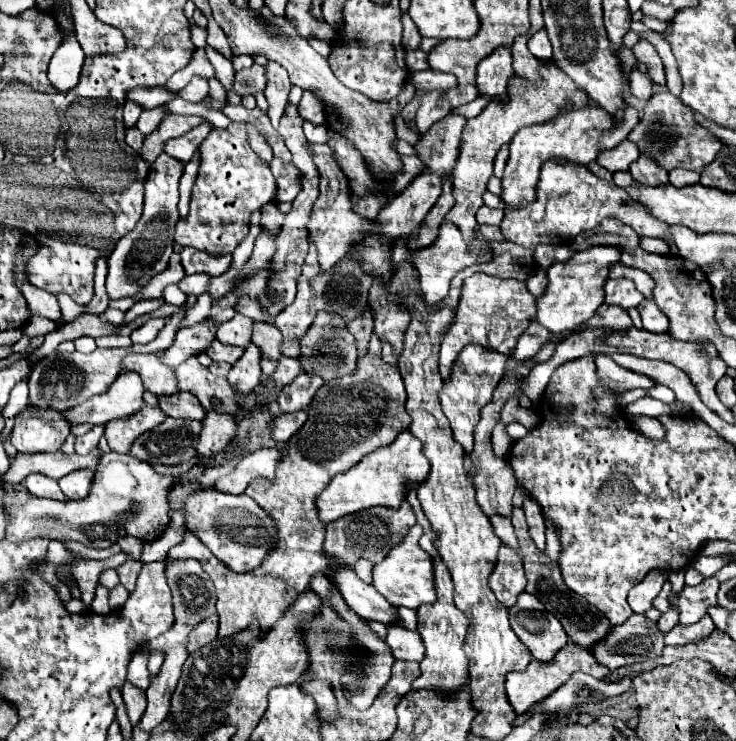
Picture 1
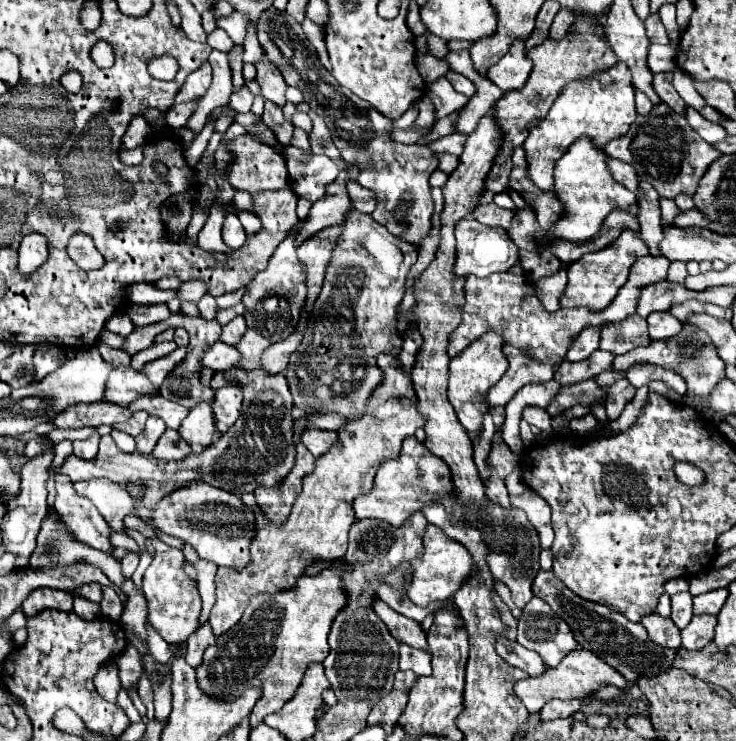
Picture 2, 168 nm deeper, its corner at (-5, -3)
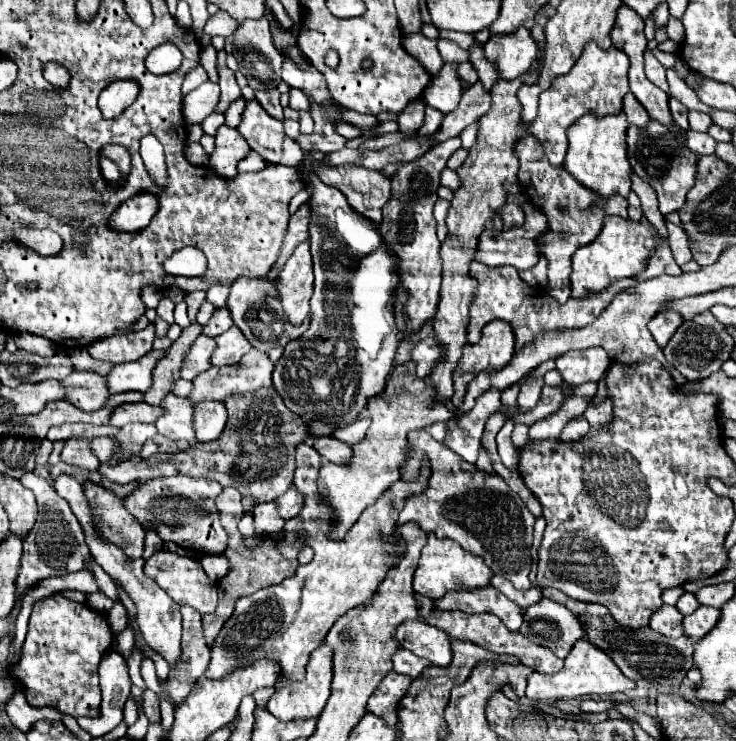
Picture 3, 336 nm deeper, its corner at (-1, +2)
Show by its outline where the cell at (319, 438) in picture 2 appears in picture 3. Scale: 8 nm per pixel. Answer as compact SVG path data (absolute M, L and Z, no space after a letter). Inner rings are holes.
M314 437L312 445L324 459L336 463L336 465L348 465L352 457L352 447L334 439L334 437Z

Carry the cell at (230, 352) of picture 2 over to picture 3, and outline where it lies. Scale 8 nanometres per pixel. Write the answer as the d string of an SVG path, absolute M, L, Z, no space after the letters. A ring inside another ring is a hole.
M198 335L198 339L192 343L184 357L184 365L180 369L182 379L194 379L198 373L210 369L210 355L214 351L214 339L206 335Z

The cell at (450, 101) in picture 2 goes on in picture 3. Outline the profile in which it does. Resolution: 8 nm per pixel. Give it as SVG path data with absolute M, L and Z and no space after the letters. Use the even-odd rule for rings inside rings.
M414 33L414 35L404 35L404 47L408 49L410 55L414 55L418 61L424 63L424 67L428 71L432 71L432 75L436 75L444 61L436 49L436 41L424 37L422 33Z

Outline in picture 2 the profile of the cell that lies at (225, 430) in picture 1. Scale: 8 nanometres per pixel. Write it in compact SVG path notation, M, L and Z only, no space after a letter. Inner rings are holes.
M198 404L190 410L180 428L182 438L192 446L194 454L202 454L214 440L220 438L216 418L210 404Z

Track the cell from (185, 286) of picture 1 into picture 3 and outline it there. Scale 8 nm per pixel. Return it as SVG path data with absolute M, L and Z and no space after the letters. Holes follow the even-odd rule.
M147 286L142 290L141 297L142 301L144 301L146 308L156 309L159 301L163 297L163 293L153 286Z

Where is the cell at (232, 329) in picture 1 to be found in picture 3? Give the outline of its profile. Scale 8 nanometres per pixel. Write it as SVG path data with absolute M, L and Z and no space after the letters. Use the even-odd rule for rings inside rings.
M222 307L222 309L216 309L216 311L214 311L214 315L210 317L210 321L202 327L202 333L208 335L208 337L216 337L216 335L220 335L222 331L230 329L232 325L234 325L234 323L232 323L232 319L230 319L228 309Z

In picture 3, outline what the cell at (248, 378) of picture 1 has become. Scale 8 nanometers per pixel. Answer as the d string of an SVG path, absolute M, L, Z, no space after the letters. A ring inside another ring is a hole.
M198 403L194 407L194 431L200 443L208 443L220 437L226 425L226 407L224 403Z

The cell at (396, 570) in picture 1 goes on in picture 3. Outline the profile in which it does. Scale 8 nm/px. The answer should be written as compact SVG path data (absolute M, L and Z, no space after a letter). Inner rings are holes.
M430 533L414 573L414 591L418 595L440 599L450 591L476 591L476 589L488 587L490 579L492 579L492 571L490 567L486 567L482 557L466 551L454 539L438 539L434 533Z

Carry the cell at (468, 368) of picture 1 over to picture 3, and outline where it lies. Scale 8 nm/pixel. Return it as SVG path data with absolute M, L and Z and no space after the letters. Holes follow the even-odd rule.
M494 319L482 329L482 337L476 345L466 343L464 355L454 369L454 397L452 403L460 405L468 389L468 383L484 369L498 371L510 361L514 351L514 331L508 321Z

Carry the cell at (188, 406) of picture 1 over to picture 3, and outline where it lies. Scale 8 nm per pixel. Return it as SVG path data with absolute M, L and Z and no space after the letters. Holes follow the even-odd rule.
M142 401L140 403L124 403L112 411L106 425L120 429L126 423L154 423L154 419L158 419L158 415L162 415L160 407L152 407Z

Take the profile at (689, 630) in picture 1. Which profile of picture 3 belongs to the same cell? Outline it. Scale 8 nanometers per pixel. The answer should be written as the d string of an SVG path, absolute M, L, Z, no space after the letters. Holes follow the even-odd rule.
M700 605L692 615L684 617L684 633L690 637L704 637L720 621L720 609Z

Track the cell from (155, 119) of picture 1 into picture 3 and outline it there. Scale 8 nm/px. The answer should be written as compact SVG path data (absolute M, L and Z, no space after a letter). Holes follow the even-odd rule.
M202 65L194 67L194 69L192 69L192 71L188 71L188 73L186 73L186 77L184 77L182 93L184 93L184 95L188 95L192 89L196 89L198 85L202 85L206 79L208 79L208 75L206 75L204 67L202 67Z

